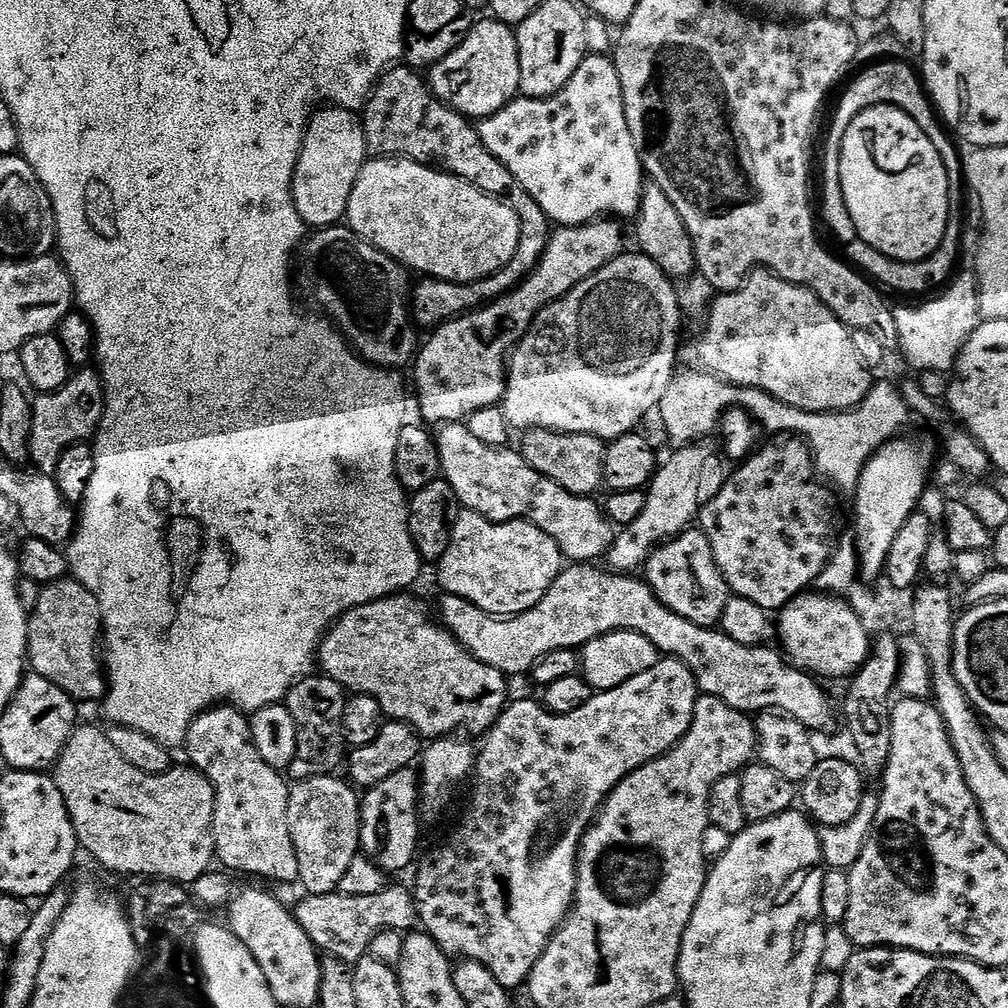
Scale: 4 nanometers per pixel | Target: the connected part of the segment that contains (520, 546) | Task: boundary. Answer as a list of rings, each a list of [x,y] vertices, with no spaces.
[[[467,510],[461,511],[452,521],[452,537],[448,543],[448,549],[446,554],[438,562],[438,568],[440,568],[440,584],[444,587],[443,591],[449,596],[457,596],[462,598],[466,602],[470,602],[474,606],[478,606],[483,612],[487,612],[490,616],[497,618],[507,618],[510,616],[517,616],[522,614],[526,610],[530,610],[535,604],[541,600],[544,595],[550,590],[550,586],[555,580],[560,577],[562,571],[562,557],[560,554],[560,548],[554,542],[554,538],[550,538],[542,530],[538,530],[538,526],[529,524],[526,520],[511,520],[505,524],[495,524],[492,520],[487,520],[485,516],[479,516],[477,512],[469,512]]]

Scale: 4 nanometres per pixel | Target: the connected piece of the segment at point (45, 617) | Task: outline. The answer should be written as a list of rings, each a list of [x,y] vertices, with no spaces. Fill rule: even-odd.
[[[63,578],[43,585],[40,597],[28,616],[27,663],[35,675],[54,682],[73,701],[103,701],[106,695],[106,672],[102,667],[102,625],[100,607],[77,580]]]

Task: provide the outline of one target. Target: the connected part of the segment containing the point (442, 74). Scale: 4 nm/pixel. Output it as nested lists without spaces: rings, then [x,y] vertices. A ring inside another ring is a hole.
[[[495,17],[475,21],[466,39],[428,74],[432,92],[448,107],[472,120],[487,119],[500,112],[519,95],[520,48],[515,29]]]

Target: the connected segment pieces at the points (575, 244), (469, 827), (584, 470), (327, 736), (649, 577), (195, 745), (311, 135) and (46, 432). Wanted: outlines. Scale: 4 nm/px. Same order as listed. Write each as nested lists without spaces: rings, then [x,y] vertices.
[[[593,222],[578,228],[561,227],[553,231],[548,248],[544,256],[532,272],[531,276],[522,284],[517,284],[505,296],[499,296],[483,308],[458,316],[441,324],[431,333],[428,341],[419,345],[414,357],[416,368],[416,404],[420,412],[429,420],[432,426],[442,424],[455,424],[467,421],[470,414],[482,408],[497,407],[504,398],[506,383],[505,365],[496,364],[496,348],[507,353],[509,349],[520,343],[527,329],[536,321],[536,316],[546,305],[553,304],[561,296],[565,296],[574,286],[578,286],[586,278],[590,278],[602,266],[606,266],[614,257],[621,255],[619,223],[604,224],[608,222]]]
[[[661,658],[653,668],[646,670],[642,674],[638,674],[634,678],[630,678],[622,686],[617,688],[611,688],[608,692],[596,692],[592,695],[589,700],[581,706],[580,709],[574,709],[573,712],[558,714],[556,712],[549,711],[543,703],[528,700],[532,698],[516,698],[511,701],[505,707],[499,721],[492,725],[488,729],[486,735],[483,737],[484,745],[478,748],[478,751],[474,756],[474,771],[470,776],[470,784],[473,784],[472,793],[468,796],[468,805],[464,808],[464,813],[460,816],[460,821],[456,824],[456,829],[445,838],[444,844],[440,844],[424,861],[421,859],[419,861],[418,867],[415,869],[416,872],[416,886],[414,885],[414,895],[415,902],[418,905],[418,920],[422,925],[423,931],[427,932],[433,940],[439,944],[441,950],[444,951],[449,957],[455,958],[455,956],[460,956],[456,958],[463,958],[465,961],[471,962],[473,964],[481,964],[482,967],[488,968],[490,974],[494,974],[494,978],[498,978],[498,982],[503,988],[509,990],[515,990],[516,987],[523,985],[529,974],[532,972],[532,967],[535,966],[538,958],[544,953],[544,947],[548,944],[548,941],[552,939],[557,928],[564,923],[575,899],[576,899],[576,857],[580,851],[580,842],[584,839],[584,833],[586,829],[593,823],[594,817],[597,815],[598,809],[603,805],[607,795],[616,787],[620,781],[626,779],[632,772],[637,772],[643,764],[649,764],[650,761],[656,760],[659,756],[664,755],[666,752],[671,752],[673,748],[679,744],[682,737],[690,730],[692,725],[692,719],[694,718],[694,710],[696,709],[696,702],[698,699],[698,689],[696,686],[696,678],[692,675],[691,670],[689,670],[681,660],[673,660],[671,658]]]
[[[530,428],[523,433],[524,441],[518,445],[518,451],[531,468],[550,478],[575,496],[591,497],[592,492],[604,484],[605,441],[590,434],[573,432],[552,432],[549,428]]]
[[[309,674],[300,677],[293,684],[286,697],[286,707],[298,734],[298,746],[294,762],[286,772],[293,781],[309,780],[315,776],[330,776],[346,760],[346,741],[344,738],[344,706],[346,690],[338,681],[323,674]]]
[[[691,526],[652,549],[643,565],[642,576],[652,587],[652,592],[674,614],[703,628],[719,625],[730,589],[714,562],[710,542],[699,527]]]
[[[213,706],[200,713],[188,728],[186,749],[191,767],[212,783],[216,791],[216,805],[212,819],[214,856],[225,864],[225,869],[249,872],[252,876],[276,876],[284,867],[295,861],[296,851],[288,829],[288,794],[290,784],[277,769],[266,766],[252,745],[252,729],[245,713],[231,706]]]
[[[324,106],[311,113],[304,133],[304,145],[292,176],[292,201],[305,225],[319,230],[345,219],[354,182],[363,170],[368,147],[361,117],[347,106]]]
[[[80,370],[69,376],[66,386],[62,386],[56,392],[45,392],[35,397],[36,400],[32,404],[32,436],[28,439],[28,454],[31,463],[36,463],[41,473],[55,473],[58,458],[65,448],[69,448],[71,444],[91,441],[100,426],[100,419],[104,413],[104,385],[100,383],[99,371],[86,371],[88,370]]]

